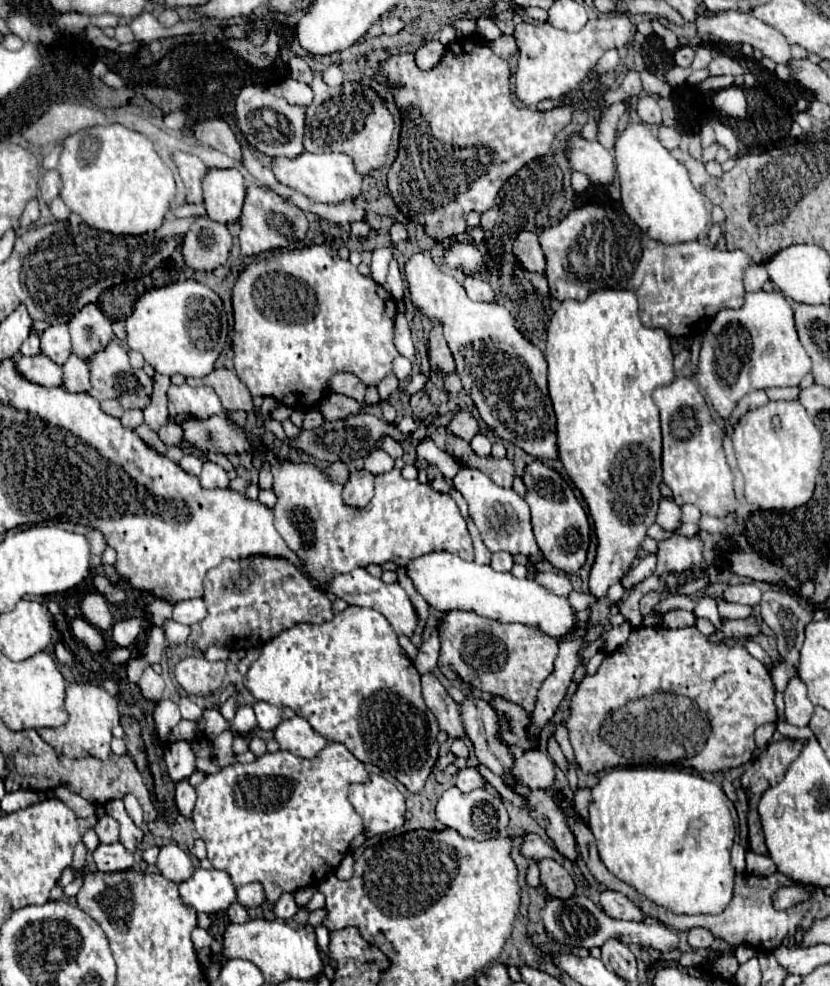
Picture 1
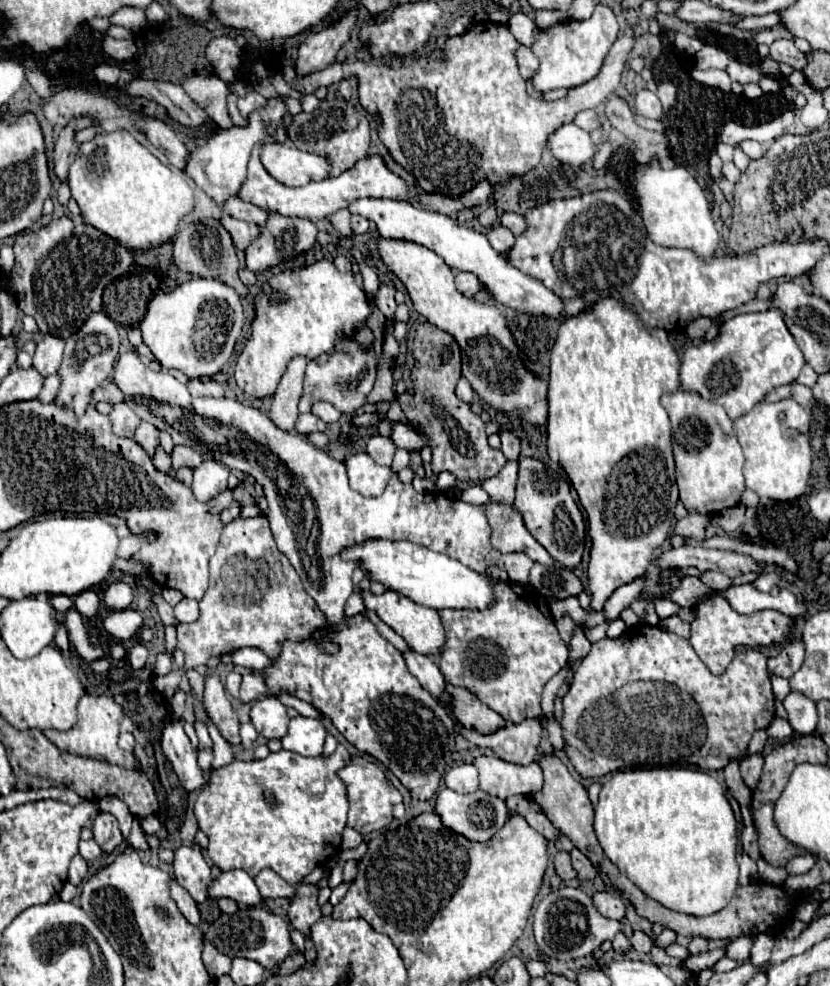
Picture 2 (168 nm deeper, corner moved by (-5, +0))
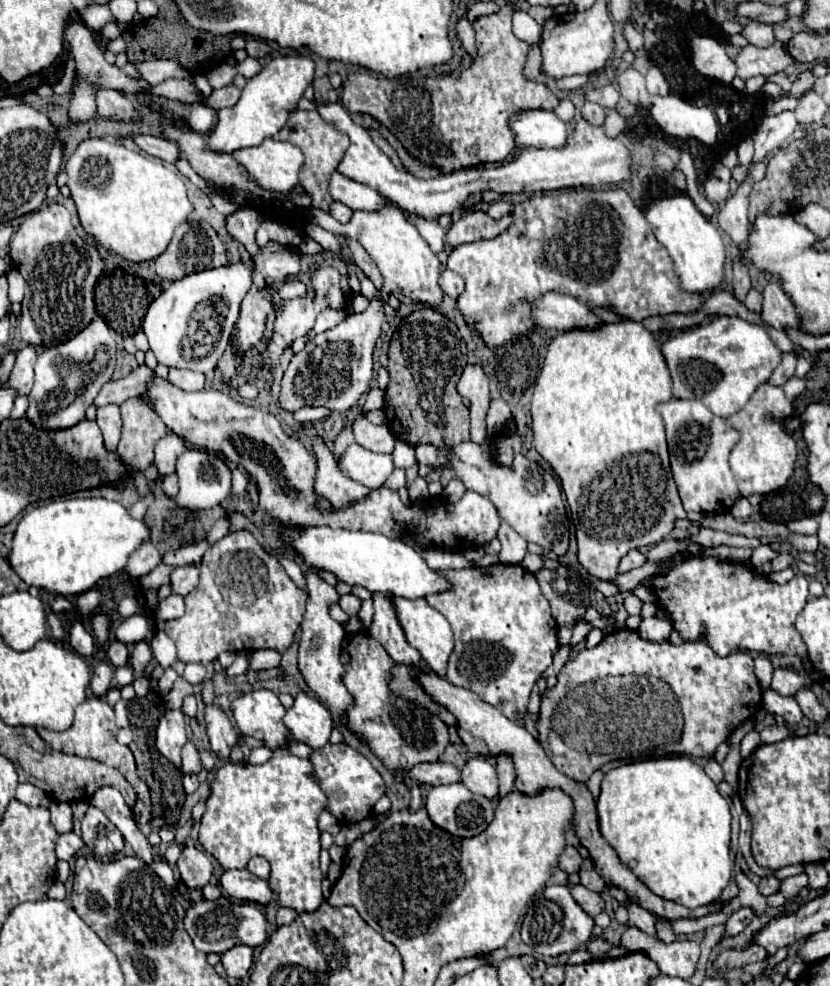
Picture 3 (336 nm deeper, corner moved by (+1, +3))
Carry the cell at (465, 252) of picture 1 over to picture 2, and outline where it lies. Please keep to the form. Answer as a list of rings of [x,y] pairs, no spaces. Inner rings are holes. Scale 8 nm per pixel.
[[[359,198],[349,204],[349,210],[351,210],[351,214],[361,214],[367,220],[375,222],[381,236],[417,242],[417,244],[437,252],[445,260],[447,266],[451,266],[455,270],[465,270],[465,272],[477,274],[481,278],[481,282],[493,292],[493,298],[511,310],[517,310],[517,312],[523,312],[529,316],[547,316],[547,318],[559,318],[565,314],[563,312],[565,304],[555,292],[551,292],[539,280],[525,276],[521,270],[513,268],[507,260],[503,260],[499,256],[499,252],[495,252],[491,248],[485,234],[475,232],[467,226],[459,226],[459,224],[455,224],[453,218],[449,218],[445,214],[415,208],[409,202],[381,200],[381,198]]]

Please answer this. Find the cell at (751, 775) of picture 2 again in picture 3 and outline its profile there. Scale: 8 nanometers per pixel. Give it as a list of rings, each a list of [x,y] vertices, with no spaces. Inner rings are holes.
[[[751,731],[749,735],[745,735],[745,739],[743,739],[743,743],[741,743],[741,757],[743,759],[747,759],[757,747],[759,747],[759,733],[757,731]]]

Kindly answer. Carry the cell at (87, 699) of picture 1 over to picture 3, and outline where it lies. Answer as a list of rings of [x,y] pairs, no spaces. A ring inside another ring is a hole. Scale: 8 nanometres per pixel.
[[[89,697],[87,701],[83,701],[81,705],[77,705],[75,709],[75,721],[73,725],[63,731],[63,733],[55,733],[51,729],[43,729],[39,727],[37,733],[41,735],[41,739],[45,743],[49,743],[55,751],[61,751],[61,753],[71,753],[71,755],[77,755],[77,757],[89,757],[89,759],[97,759],[105,765],[111,765],[115,769],[119,769],[123,773],[123,777],[131,783],[131,787],[137,791],[137,803],[133,807],[133,813],[135,813],[135,819],[137,823],[149,823],[151,821],[151,797],[149,797],[149,787],[137,777],[135,773],[135,759],[133,759],[133,753],[129,751],[129,747],[125,745],[119,745],[115,741],[115,735],[117,735],[119,727],[115,725],[115,711],[113,707],[101,699],[101,697]]]

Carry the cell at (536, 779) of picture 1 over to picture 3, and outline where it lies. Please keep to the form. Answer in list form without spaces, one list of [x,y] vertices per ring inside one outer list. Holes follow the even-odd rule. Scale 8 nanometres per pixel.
[[[473,755],[463,767],[463,785],[469,791],[495,801],[499,795],[499,777],[495,765],[481,755]]]

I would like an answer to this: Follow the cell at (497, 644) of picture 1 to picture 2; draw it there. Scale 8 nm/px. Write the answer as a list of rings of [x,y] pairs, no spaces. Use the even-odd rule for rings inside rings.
[[[493,582],[493,594],[495,602],[487,610],[439,610],[447,632],[439,668],[447,682],[471,690],[507,722],[541,718],[543,686],[565,666],[569,650],[555,628],[549,602],[533,586]]]

